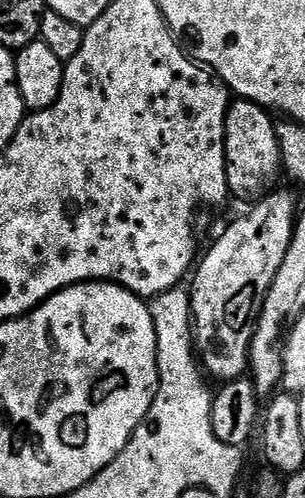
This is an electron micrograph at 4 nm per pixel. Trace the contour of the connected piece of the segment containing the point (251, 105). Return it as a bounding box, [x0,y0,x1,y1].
[224,99,281,204]

